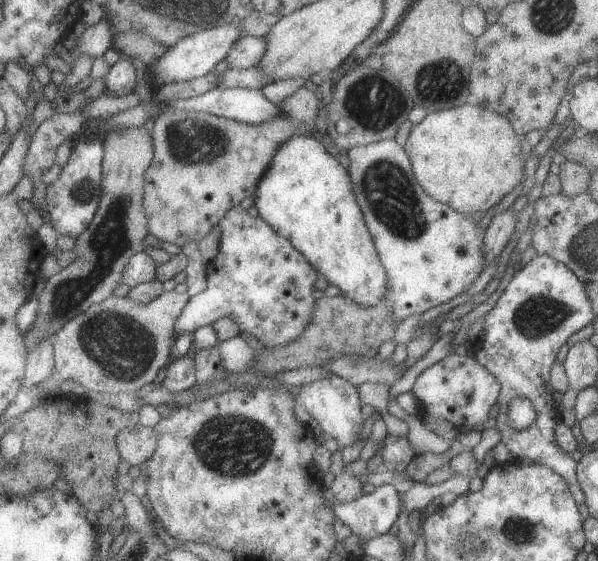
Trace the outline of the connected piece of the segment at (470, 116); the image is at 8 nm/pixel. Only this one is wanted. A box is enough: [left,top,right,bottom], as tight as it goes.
[405,100,527,213]

